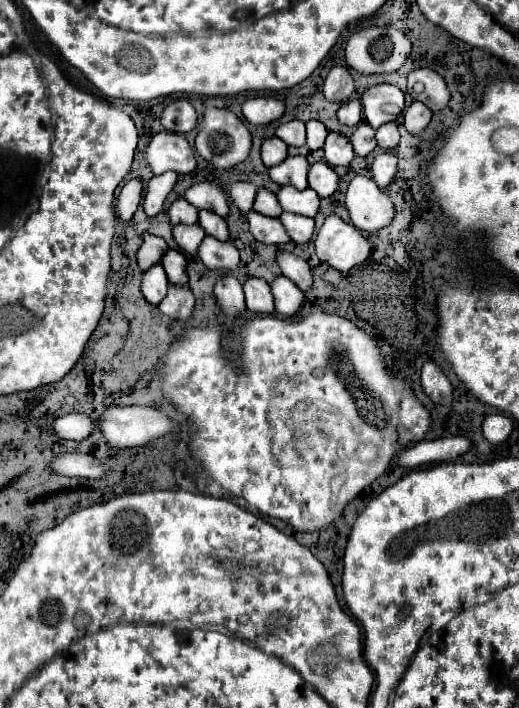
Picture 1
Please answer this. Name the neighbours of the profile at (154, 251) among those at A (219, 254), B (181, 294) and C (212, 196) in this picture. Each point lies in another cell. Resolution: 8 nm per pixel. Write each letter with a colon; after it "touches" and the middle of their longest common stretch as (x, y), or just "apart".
A: apart
B: apart
C: apart

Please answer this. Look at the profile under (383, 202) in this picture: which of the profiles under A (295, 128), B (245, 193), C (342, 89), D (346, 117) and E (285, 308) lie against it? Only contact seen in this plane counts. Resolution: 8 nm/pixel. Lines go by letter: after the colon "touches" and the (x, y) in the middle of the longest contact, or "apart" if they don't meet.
A: apart
B: apart
C: apart
D: apart
E: apart

